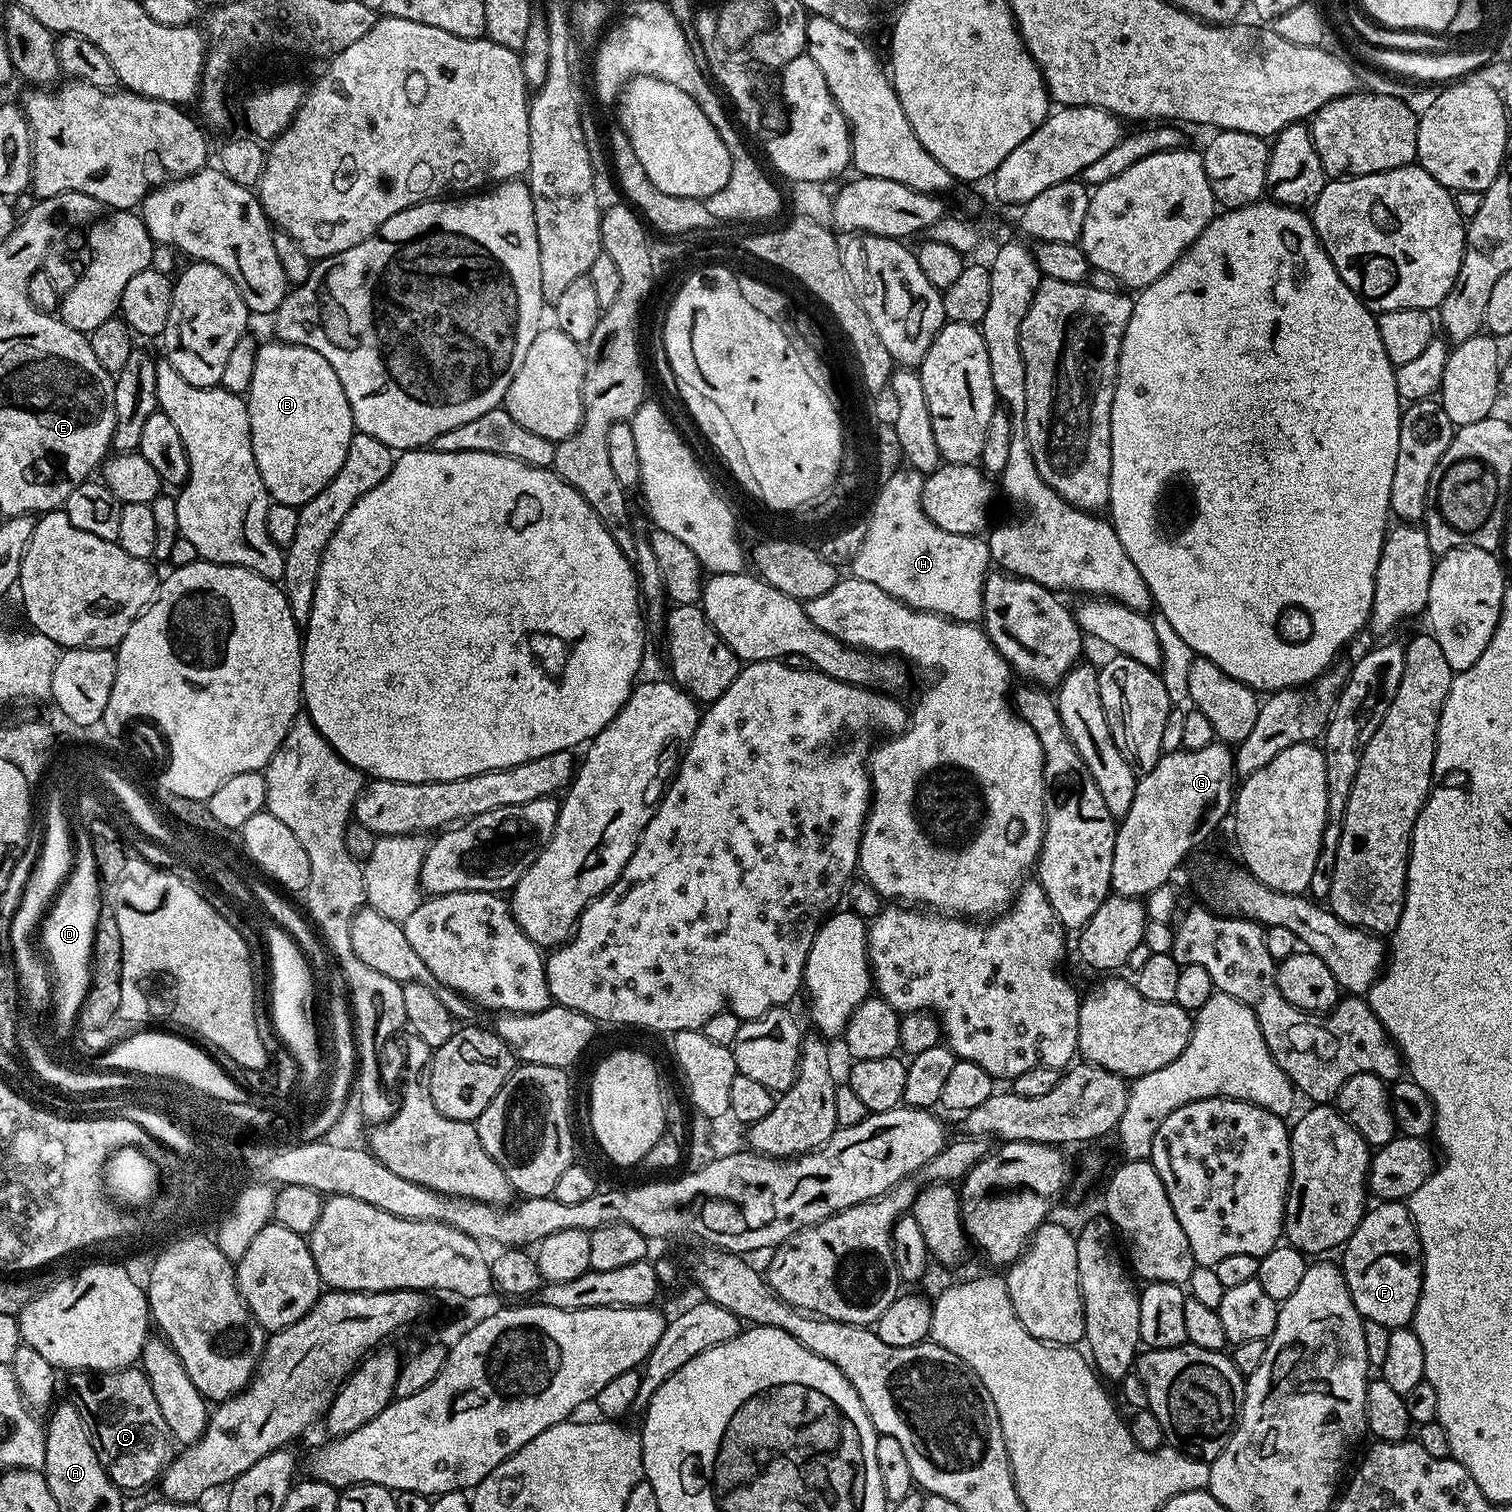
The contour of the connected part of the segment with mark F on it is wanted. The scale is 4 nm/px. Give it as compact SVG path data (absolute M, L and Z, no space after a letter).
M1380 1202L1375 1206L1377 1208L1369 1207L1367 1211L1365 1211L1363 1218L1360 1219L1360 1224L1354 1230L1354 1234L1343 1245L1342 1253L1344 1252L1344 1264L1342 1263L1342 1271L1344 1273L1344 1281L1350 1290L1350 1298L1358 1310L1358 1314L1363 1316L1365 1320L1378 1322L1390 1330L1394 1328L1406 1328L1411 1325L1412 1315L1416 1312L1418 1298L1420 1297L1420 1291L1422 1290L1422 1282L1424 1281L1424 1251L1420 1248L1420 1239L1416 1233L1416 1223L1412 1221L1412 1213L1409 1212L1407 1203Z

